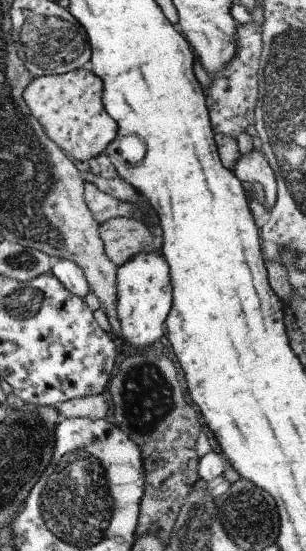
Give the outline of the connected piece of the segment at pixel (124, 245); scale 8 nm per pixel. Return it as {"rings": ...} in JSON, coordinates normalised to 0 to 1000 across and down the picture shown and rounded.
{"rings":[[[382,394],[379,397],[353,399],[343,407],[327,408],[324,425],[337,437],[350,468],[359,468],[359,474],[382,486],[461,459],[516,457],[516,461],[529,461],[529,446],[523,446],[523,450],[507,446],[507,430],[464,401]]]}

